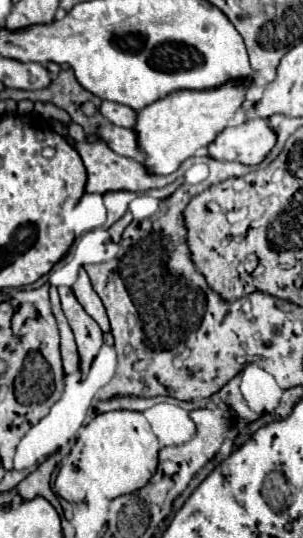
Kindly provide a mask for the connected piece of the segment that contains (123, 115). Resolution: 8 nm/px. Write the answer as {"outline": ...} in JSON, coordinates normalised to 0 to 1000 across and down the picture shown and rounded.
{"outline":[[[343,186],[337,197],[330,197],[330,212],[337,212],[356,227],[370,227],[370,230],[383,230],[383,234],[403,234],[403,238],[436,238],[436,234],[442,234],[442,216],[449,216],[449,208],[442,208],[436,201],[403,197],[403,193],[376,193],[376,190]]]}

